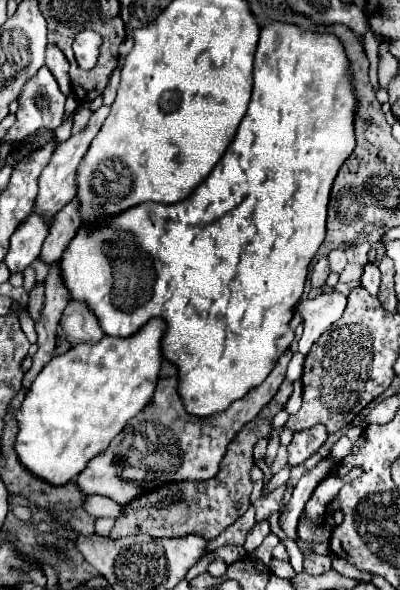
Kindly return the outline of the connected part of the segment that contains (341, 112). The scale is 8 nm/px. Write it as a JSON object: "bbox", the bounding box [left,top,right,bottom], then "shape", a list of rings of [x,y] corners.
{"bbox":[60,22,358,420],"shape":[[[280,22],[262,28],[258,48],[254,54],[254,86],[252,86],[252,100],[248,104],[248,112],[238,126],[238,134],[234,142],[228,146],[226,154],[210,172],[210,176],[192,192],[192,196],[188,196],[178,204],[146,202],[108,220],[106,226],[102,228],[92,228],[92,230],[88,230],[86,226],[80,228],[76,238],[70,242],[68,250],[64,250],[62,254],[60,268],[62,268],[62,280],[66,288],[70,290],[72,298],[78,298],[78,300],[82,298],[82,302],[88,304],[88,308],[98,316],[100,326],[108,336],[136,334],[150,318],[162,318],[166,322],[166,334],[162,336],[162,354],[178,370],[178,394],[184,402],[184,410],[198,420],[226,410],[232,402],[236,402],[238,398],[244,398],[254,386],[260,386],[270,374],[270,370],[274,368],[274,362],[290,348],[294,340],[294,330],[290,328],[290,320],[294,316],[294,306],[300,302],[300,296],[304,292],[308,264],[312,262],[314,254],[324,242],[326,206],[330,198],[330,188],[340,166],[356,146],[354,110],[358,106],[358,100],[352,92],[350,82],[352,82],[350,62],[342,50],[342,42],[338,42],[336,36],[306,32],[294,24],[280,24]]]}

